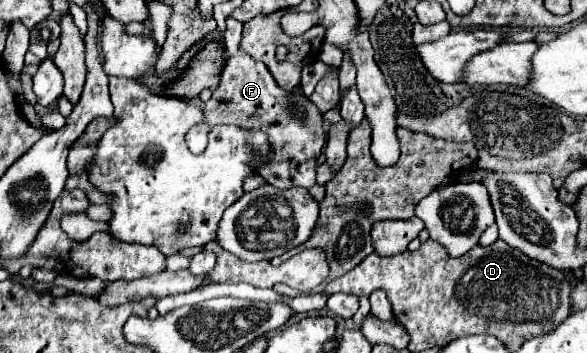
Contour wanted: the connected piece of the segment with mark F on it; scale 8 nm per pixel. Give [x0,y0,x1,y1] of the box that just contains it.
[185,18,327,190]

